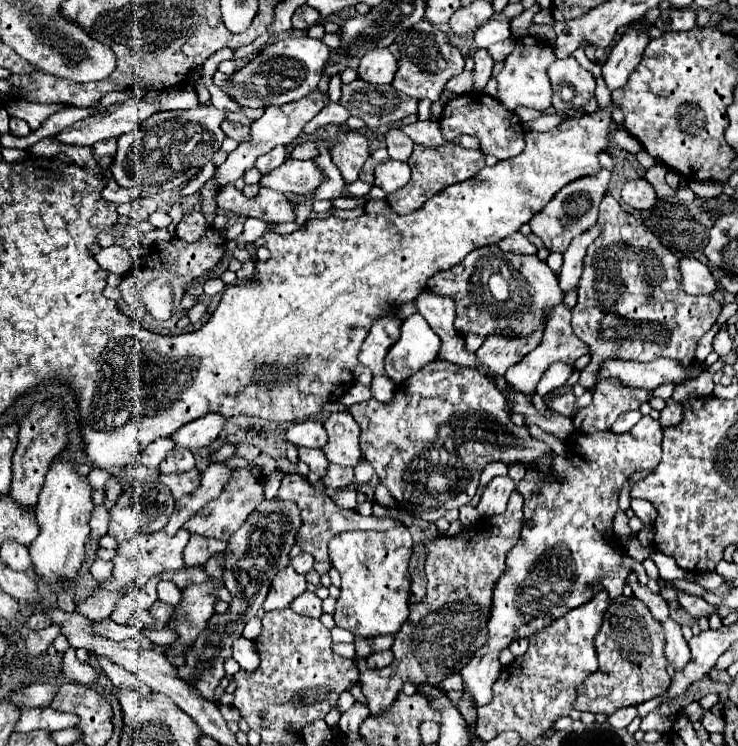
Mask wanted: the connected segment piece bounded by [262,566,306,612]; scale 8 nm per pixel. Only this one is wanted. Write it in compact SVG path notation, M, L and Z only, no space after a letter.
M286 566L284 570L280 570L280 572L274 576L262 608L264 608L266 612L286 608L286 606L290 606L290 602L292 602L298 594L302 594L304 590L306 590L306 576L304 576L304 574L298 574L292 566Z

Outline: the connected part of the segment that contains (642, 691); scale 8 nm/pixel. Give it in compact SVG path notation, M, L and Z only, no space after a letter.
M620 596L610 604L604 614L600 632L596 634L596 654L600 668L584 680L578 688L578 710L588 710L594 714L612 714L624 706L638 706L668 688L670 676L666 672L664 658L664 632L660 622L656 622L642 600L636 596Z

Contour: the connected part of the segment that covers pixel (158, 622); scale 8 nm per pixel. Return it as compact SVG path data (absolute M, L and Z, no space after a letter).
M158 600L152 608L150 608L150 612L152 612L152 616L154 616L154 630L162 630L164 626L166 626L166 622L170 620L170 616L172 616L172 606L170 604L166 604L166 602L162 602L162 600Z

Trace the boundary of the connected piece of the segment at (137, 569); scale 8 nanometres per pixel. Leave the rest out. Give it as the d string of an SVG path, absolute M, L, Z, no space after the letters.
M180 528L174 536L164 534L164 530L160 532L152 532L152 534L136 534L132 540L120 544L118 554L114 558L114 572L112 578L106 582L100 582L96 586L94 592L100 590L112 590L112 592L122 592L124 588L130 586L130 582L136 582L136 578L140 578L140 584L144 584L150 576L158 574L158 572L166 572L166 570L180 570L180 566L184 566L182 560L182 550L188 544L188 530Z

